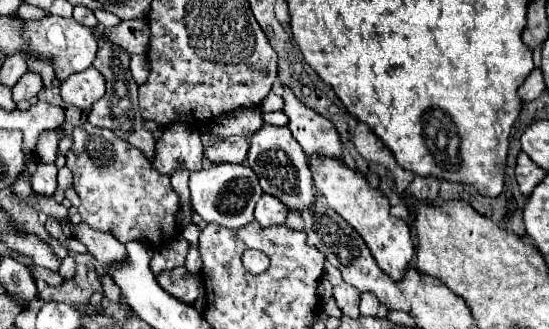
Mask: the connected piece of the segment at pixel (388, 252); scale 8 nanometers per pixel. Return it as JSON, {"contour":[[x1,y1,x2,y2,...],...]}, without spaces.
{"contour":[[309,156,309,168,313,172,313,182,315,182,317,192,325,196,327,204,361,234,373,258,377,260,379,268,387,272,393,280,399,280,407,264,411,262,415,248,413,248,411,228,407,226,405,220,391,216,389,212,391,206,389,206,387,196,379,188,371,188,365,174,357,170,349,170,345,162,339,158]]}

